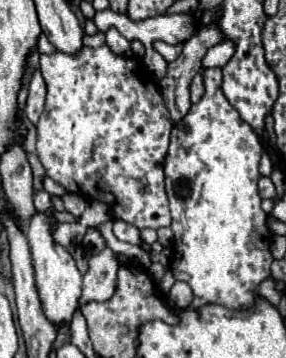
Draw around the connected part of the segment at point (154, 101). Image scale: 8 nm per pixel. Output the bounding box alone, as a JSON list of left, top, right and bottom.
[36,44,174,230]

